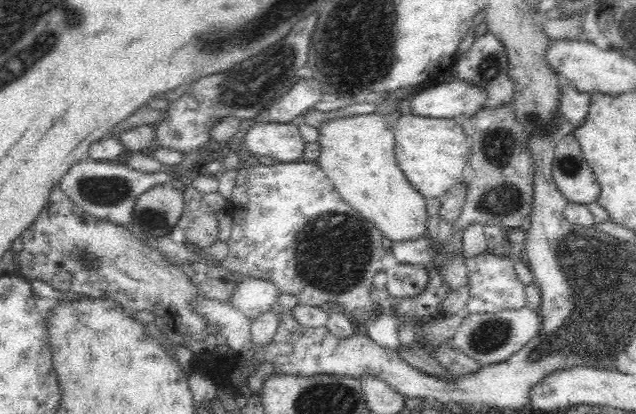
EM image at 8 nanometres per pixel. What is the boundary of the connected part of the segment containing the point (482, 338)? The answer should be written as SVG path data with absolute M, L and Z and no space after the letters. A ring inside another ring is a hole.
M523 307L517 310L500 310L496 313L469 313L451 338L452 347L473 360L493 364L507 360L509 356L521 350L529 340L539 332L541 317L538 311Z

